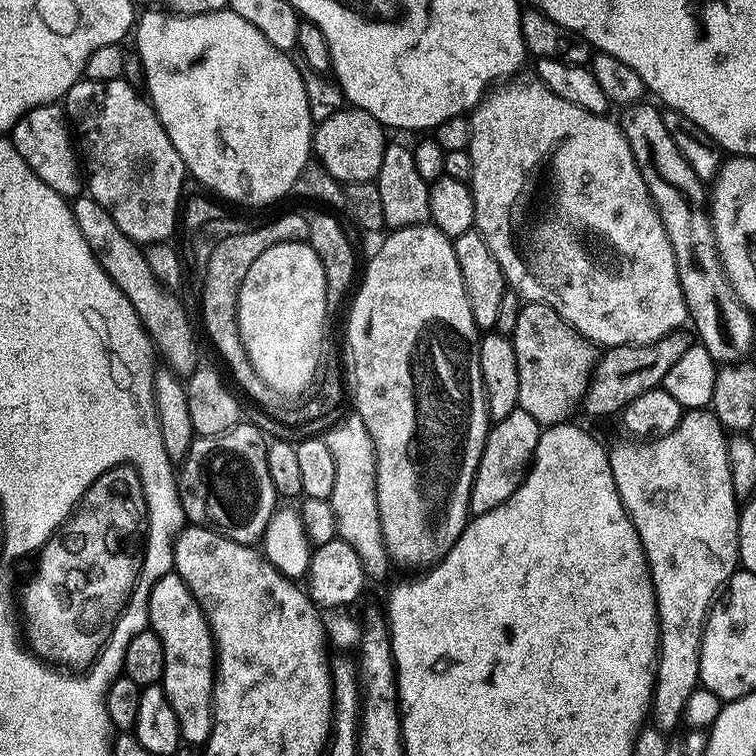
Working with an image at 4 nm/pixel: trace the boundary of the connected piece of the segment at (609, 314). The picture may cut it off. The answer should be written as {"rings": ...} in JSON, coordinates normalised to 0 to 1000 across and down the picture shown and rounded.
{"rings":[[[713,108],[677,111],[663,122],[655,122],[644,126],[622,149],[624,176],[618,201],[627,214],[627,230],[622,239],[630,284],[627,302],[638,310],[643,325],[648,325],[648,336],[659,341],[671,380],[687,386],[694,398],[728,403],[766,444],[786,458],[811,460],[824,455],[864,455],[889,439],[901,438],[906,433],[903,429],[911,427],[911,421],[902,378],[897,373],[892,331],[886,325],[886,315],[881,315],[876,288],[860,262],[847,221],[833,198],[833,188],[819,163],[813,157],[804,159],[803,152],[780,151],[770,146],[770,140],[759,140],[759,135],[749,135],[749,130],[733,124],[733,119]]]}

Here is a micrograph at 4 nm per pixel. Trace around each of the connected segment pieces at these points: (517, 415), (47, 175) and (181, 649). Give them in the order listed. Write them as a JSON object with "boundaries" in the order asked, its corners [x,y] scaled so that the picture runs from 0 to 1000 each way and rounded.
{"boundaries":[[[[687,537],[669,548],[669,553],[655,557],[647,565],[638,606],[632,611],[622,648],[619,676],[624,683],[636,683],[643,680],[643,675],[653,675],[653,669],[664,669],[664,664],[669,664],[669,659],[675,659],[675,653],[685,648],[685,643],[698,628],[704,604],[709,602],[716,570],[717,562],[701,553],[701,548],[696,548],[696,542]]],[[[78,136],[53,138],[40,146],[16,168],[13,184],[24,204],[34,209],[34,220],[66,246],[77,258],[99,262],[108,254],[108,217],[98,194],[98,180],[93,173],[87,149]]],[[[225,755],[198,780],[196,823],[209,839],[217,866],[214,909],[235,950],[239,980],[249,987],[269,987],[280,970],[280,901],[286,898],[286,845],[275,817],[254,790],[246,770]]]]}

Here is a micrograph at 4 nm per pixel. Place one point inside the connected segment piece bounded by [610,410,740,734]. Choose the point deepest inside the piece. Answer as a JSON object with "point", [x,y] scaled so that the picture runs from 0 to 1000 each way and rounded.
{"point":[894,647]}

